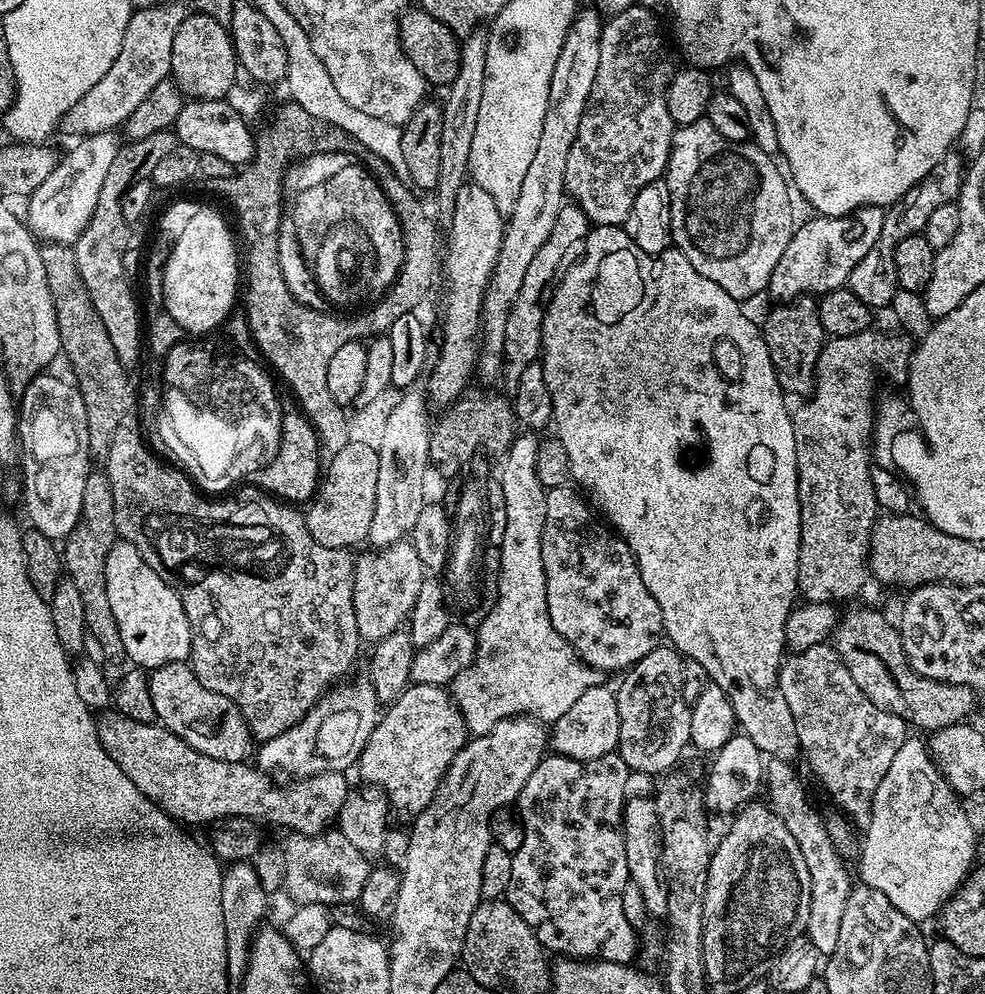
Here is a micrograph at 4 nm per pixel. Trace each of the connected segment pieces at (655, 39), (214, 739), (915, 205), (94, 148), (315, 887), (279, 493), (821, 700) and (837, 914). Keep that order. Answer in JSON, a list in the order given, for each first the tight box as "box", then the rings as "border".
[{"box":[564,6,674,225],"border":[[[631,6],[616,15],[609,15],[602,24],[598,74],[594,78],[573,145],[566,154],[564,178],[565,193],[588,215],[593,225],[623,225],[630,214],[630,206],[634,206],[638,190],[651,180],[661,179],[668,164],[674,121],[666,106],[666,94],[674,65],[668,57],[668,44],[660,33],[656,15],[653,9]]]},{"box":[148,660,240,760],"border":[[[179,660],[151,669],[148,685],[154,701],[156,720],[170,730],[186,746],[194,746],[202,754],[215,760],[240,760],[240,707],[230,698],[214,690],[206,690],[194,674],[191,663]]]},{"box":[846,150,966,309],"border":[[[950,150],[940,159],[938,166],[934,166],[934,170],[926,174],[926,178],[919,180],[901,200],[896,201],[885,211],[882,234],[878,234],[878,242],[874,242],[874,246],[870,246],[869,252],[863,256],[862,262],[858,262],[854,270],[850,270],[846,285],[868,308],[887,309],[891,305],[898,291],[894,270],[894,250],[898,242],[902,242],[902,238],[921,235],[930,214],[934,214],[938,206],[951,204],[959,197],[964,185],[965,171],[966,160],[963,160],[956,150]]]},{"box":[26,129,122,246],"border":[[[112,129],[110,131],[102,131],[101,134],[81,137],[76,144],[65,157],[62,156],[57,161],[55,169],[27,197],[28,216],[26,215],[26,223],[28,228],[31,229],[32,235],[39,241],[69,246],[77,242],[85,228],[89,225],[91,218],[93,218],[104,180],[111,170],[114,158],[116,158],[122,147],[122,136],[117,129]]]},{"box":[283,838,370,906],"border":[[[296,838],[288,849],[283,849],[285,858],[283,891],[296,899],[297,905],[320,903],[331,906],[338,903],[359,901],[362,886],[370,871],[369,857],[364,856],[350,842],[335,838]]]},{"box":[254,414,322,502],"border":[[[285,414],[282,418],[282,430],[278,450],[274,458],[262,470],[258,470],[254,477],[255,487],[263,490],[284,502],[311,501],[316,494],[322,475],[322,445],[316,434],[316,427],[303,414]]]},{"box":[780,642,909,817],"border":[[[828,642],[792,652],[780,666],[780,689],[786,706],[790,706],[790,714],[794,714],[800,752],[808,759],[813,774],[845,808],[845,813],[867,817],[878,782],[886,778],[894,754],[909,739],[909,725],[898,714],[878,710],[862,694],[858,682],[846,670],[846,662],[842,662],[835,647]]]},{"box":[766,760,854,954],"border":[[[772,760],[766,768],[767,803],[771,804],[774,814],[786,822],[786,830],[794,834],[794,842],[806,858],[810,870],[810,922],[806,939],[821,954],[830,954],[838,946],[838,930],[842,927],[842,914],[846,914],[846,902],[854,887],[854,879],[848,873],[845,857],[834,846],[828,833],[827,823],[816,813],[814,805],[808,801],[806,793],[800,789],[800,780],[796,777],[793,765],[786,760]]]}]

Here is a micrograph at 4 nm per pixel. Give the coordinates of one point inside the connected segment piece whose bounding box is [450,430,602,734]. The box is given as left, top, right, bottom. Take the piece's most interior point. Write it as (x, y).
(522, 665)

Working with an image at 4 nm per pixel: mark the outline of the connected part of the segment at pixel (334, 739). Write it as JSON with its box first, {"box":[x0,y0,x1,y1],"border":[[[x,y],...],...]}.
{"box":[306,684,382,762],"border":[[[347,684],[325,692],[306,717],[306,723],[314,728],[315,749],[326,761],[342,758],[343,755],[349,756],[354,762],[359,761],[362,750],[382,715],[382,704],[376,699],[371,684]]]}

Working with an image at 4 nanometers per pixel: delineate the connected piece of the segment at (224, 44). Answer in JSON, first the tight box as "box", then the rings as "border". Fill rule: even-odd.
{"box":[170,14,238,100],"border":[[[189,14],[178,26],[178,34],[174,34],[174,54],[170,54],[171,79],[175,80],[185,97],[193,100],[223,100],[233,91],[232,83],[238,76],[236,51],[232,45],[229,29],[214,18],[201,14]]]}

